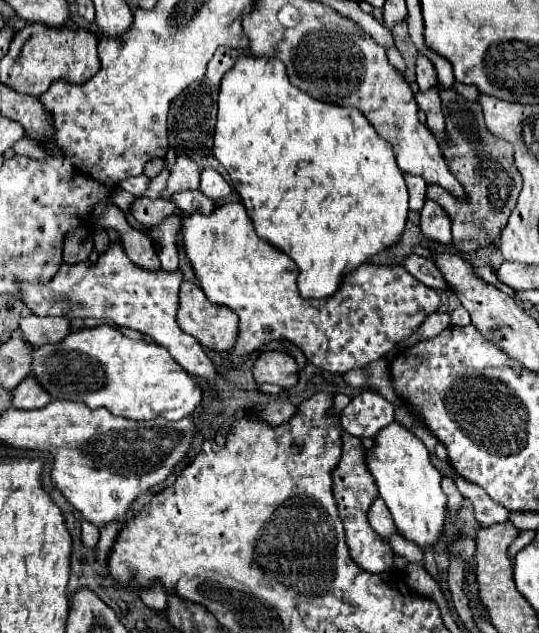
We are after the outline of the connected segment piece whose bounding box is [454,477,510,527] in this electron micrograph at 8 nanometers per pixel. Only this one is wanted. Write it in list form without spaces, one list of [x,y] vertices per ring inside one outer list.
[[[456,477],[454,481],[456,481],[460,493],[472,501],[474,517],[476,517],[476,521],[478,521],[482,527],[508,521],[510,511],[506,511],[506,509],[504,509],[502,505],[498,505],[496,501],[492,501],[482,487],[478,487],[478,485],[462,479],[462,477]]]

